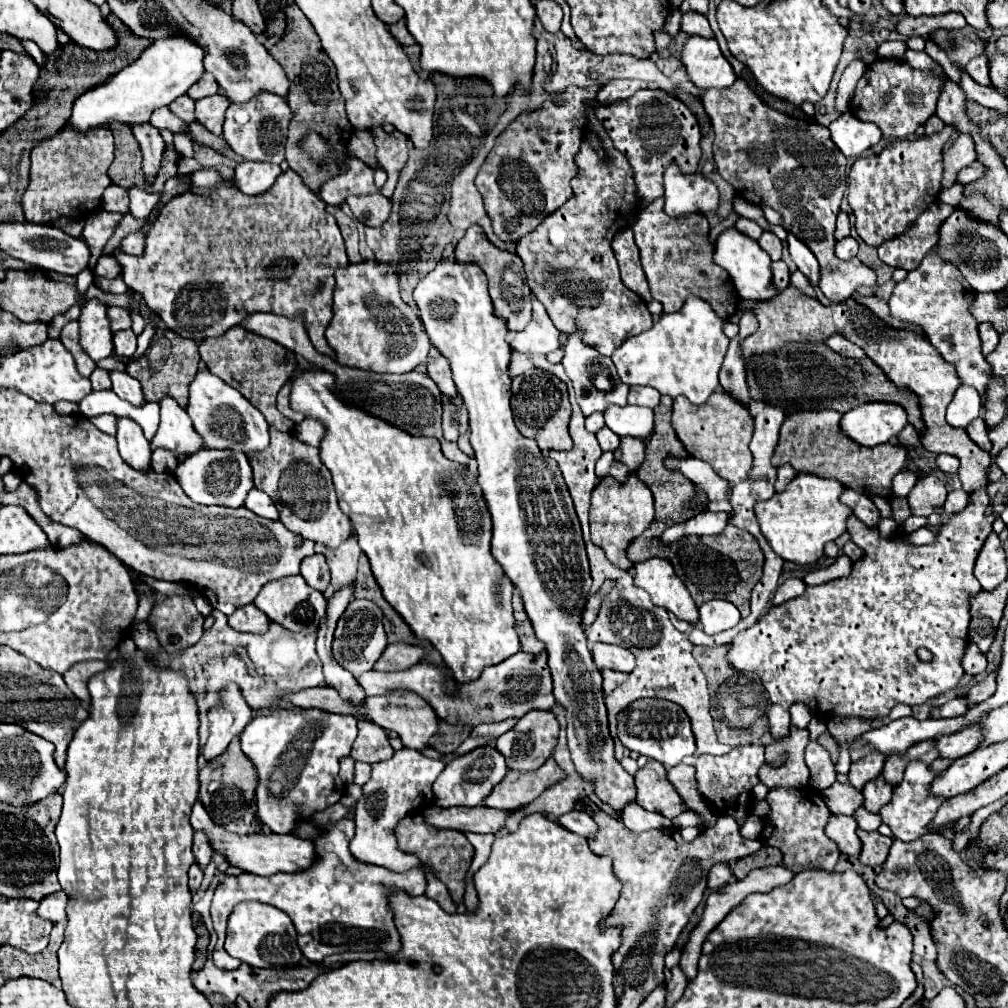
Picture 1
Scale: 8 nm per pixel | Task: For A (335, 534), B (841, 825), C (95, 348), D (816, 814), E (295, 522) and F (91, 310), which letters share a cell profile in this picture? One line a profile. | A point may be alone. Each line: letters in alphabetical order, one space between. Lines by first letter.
A E
B
C F
D

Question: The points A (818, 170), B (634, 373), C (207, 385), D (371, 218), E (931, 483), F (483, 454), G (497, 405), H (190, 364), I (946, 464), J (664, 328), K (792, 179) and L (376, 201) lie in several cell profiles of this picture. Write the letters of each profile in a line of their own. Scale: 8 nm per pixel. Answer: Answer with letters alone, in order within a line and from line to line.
A K
B J
C
D L
E
F G
H
I

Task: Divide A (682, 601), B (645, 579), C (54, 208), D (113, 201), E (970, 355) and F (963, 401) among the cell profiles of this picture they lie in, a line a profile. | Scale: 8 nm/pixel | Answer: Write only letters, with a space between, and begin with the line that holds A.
A B
C
D
E
F

